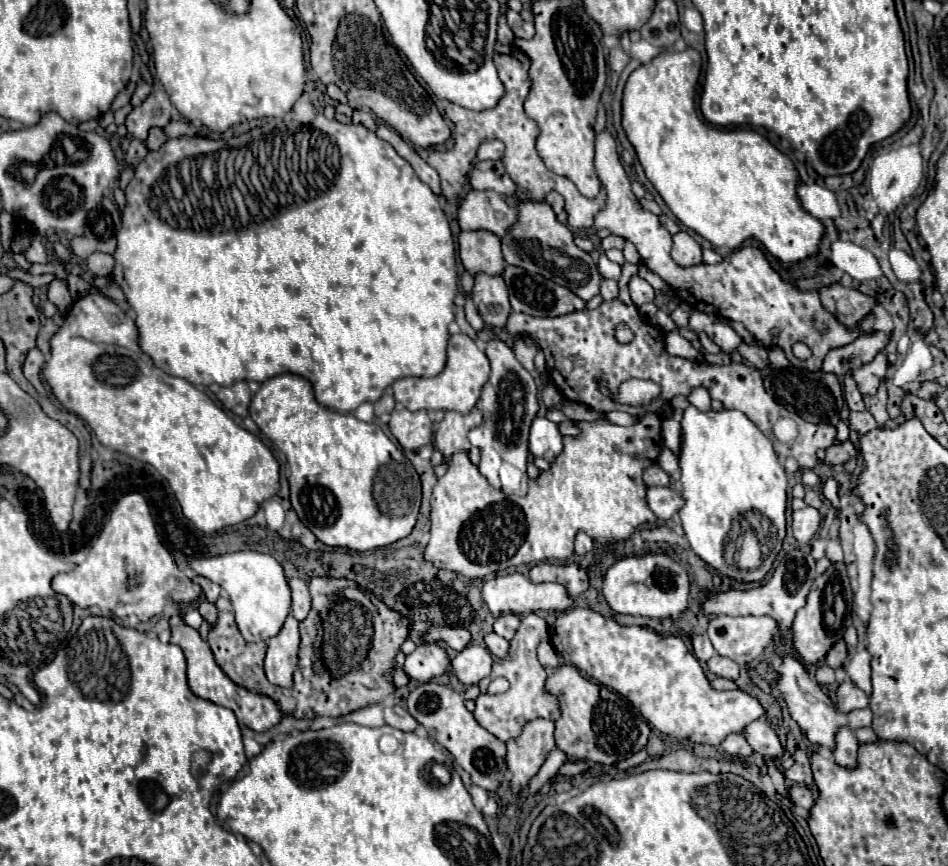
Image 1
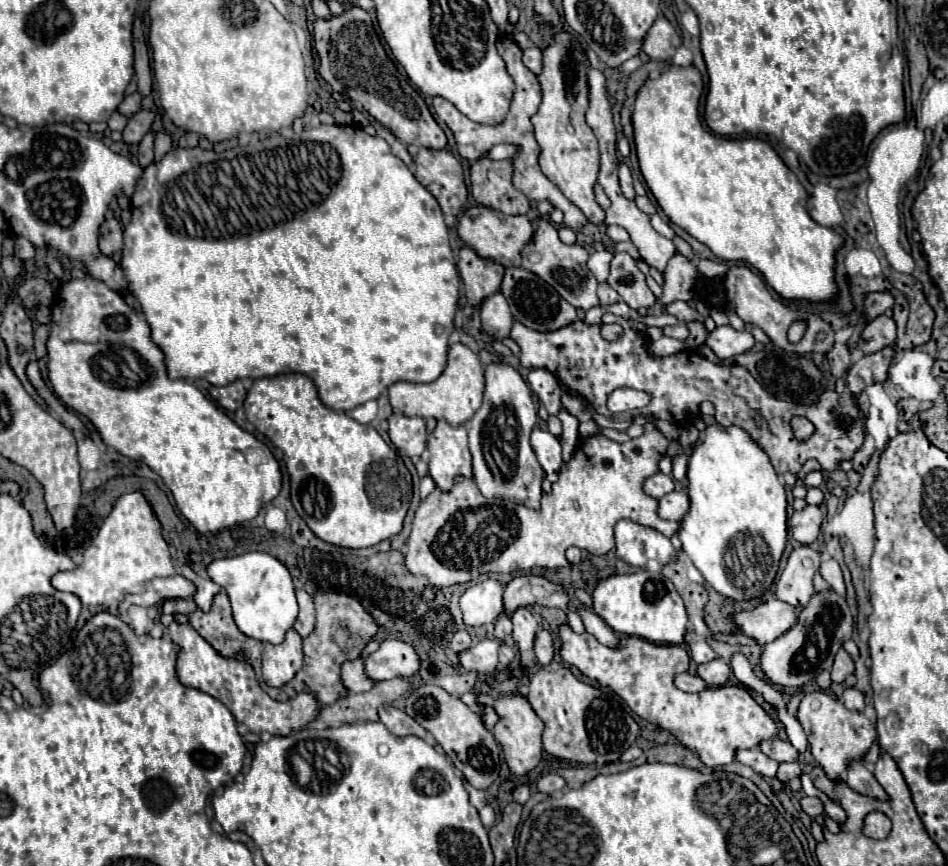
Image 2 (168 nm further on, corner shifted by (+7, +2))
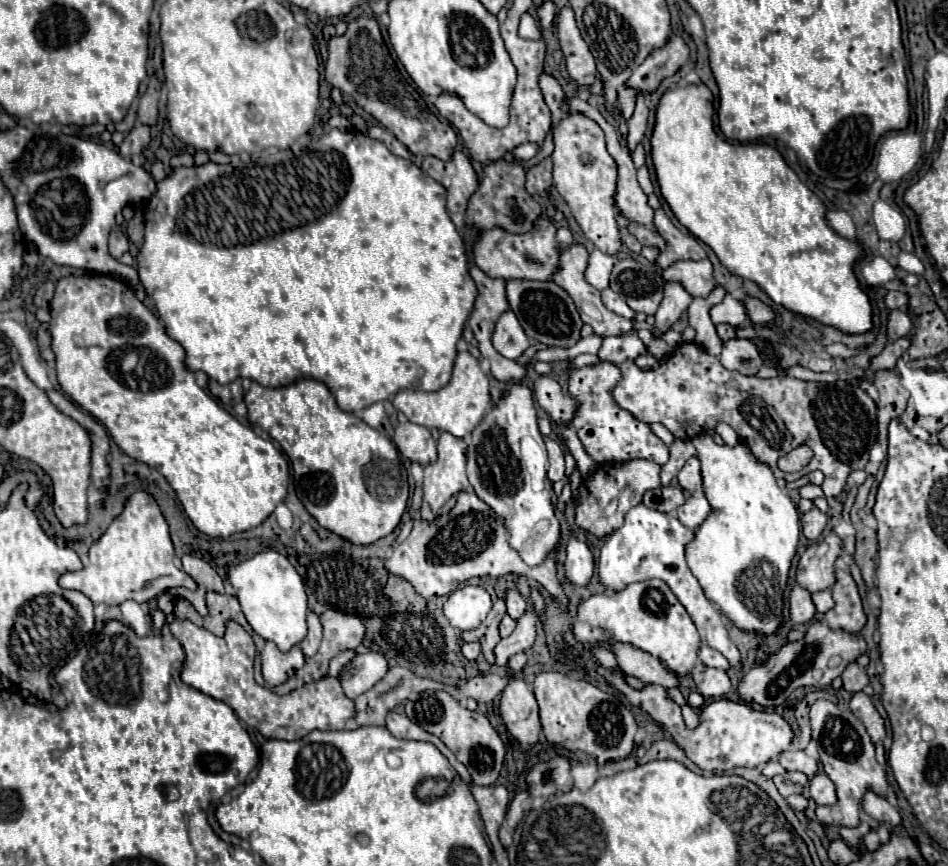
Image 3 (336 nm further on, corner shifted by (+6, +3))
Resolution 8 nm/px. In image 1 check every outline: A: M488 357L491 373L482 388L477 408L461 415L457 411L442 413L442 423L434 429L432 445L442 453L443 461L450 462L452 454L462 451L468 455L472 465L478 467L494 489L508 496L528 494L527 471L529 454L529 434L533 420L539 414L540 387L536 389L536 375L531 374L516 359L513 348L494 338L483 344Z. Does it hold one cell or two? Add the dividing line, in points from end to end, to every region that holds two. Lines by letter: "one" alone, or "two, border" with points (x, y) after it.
A: two, border (478, 407), (481, 414), (479, 424), (466, 436), (467, 440), (479, 450), (478, 465)

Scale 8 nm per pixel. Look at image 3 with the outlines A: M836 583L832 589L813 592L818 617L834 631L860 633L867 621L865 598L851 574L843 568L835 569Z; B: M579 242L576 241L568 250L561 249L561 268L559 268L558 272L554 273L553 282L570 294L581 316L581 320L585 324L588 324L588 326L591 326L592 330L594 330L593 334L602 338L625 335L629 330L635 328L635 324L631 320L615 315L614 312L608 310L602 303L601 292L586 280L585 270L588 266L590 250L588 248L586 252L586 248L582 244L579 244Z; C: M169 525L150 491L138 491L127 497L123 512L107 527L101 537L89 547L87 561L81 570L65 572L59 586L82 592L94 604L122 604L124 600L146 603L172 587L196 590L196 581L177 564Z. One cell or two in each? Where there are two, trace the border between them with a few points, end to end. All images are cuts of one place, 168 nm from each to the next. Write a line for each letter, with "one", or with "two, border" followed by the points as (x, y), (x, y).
A: two, border (831, 589), (834, 605), (821, 617)
B: one
C: one

